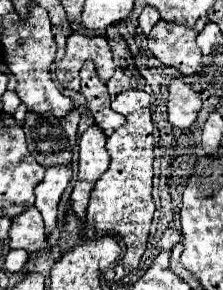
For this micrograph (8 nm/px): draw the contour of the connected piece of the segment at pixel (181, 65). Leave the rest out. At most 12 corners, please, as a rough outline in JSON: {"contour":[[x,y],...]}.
{"contour":[[159,21],[149,51],[181,75],[201,71],[193,29]]}

